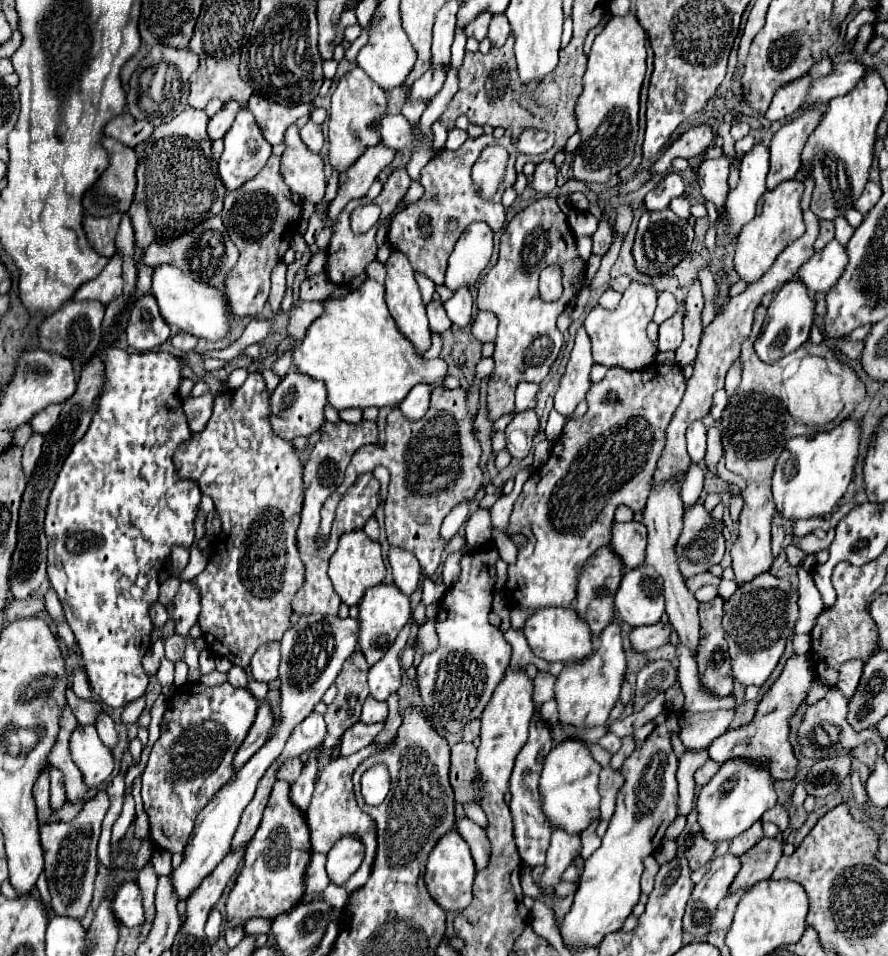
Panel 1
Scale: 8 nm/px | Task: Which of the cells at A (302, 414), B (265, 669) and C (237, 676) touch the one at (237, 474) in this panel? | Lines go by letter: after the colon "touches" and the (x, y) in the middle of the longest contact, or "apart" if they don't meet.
A: touches (271, 425)
B: touches (257, 649)
C: touches (241, 667)

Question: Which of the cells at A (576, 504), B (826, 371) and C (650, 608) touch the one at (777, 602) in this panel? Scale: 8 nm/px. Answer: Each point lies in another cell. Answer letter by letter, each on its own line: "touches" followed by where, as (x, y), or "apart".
A: apart
B: touches (752, 578)
C: apart

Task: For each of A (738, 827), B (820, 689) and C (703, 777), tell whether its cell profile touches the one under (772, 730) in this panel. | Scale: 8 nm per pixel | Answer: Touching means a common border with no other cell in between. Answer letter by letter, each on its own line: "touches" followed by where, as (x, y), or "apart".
A: touches (753, 762)
B: touches (807, 689)
C: touches (715, 761)

